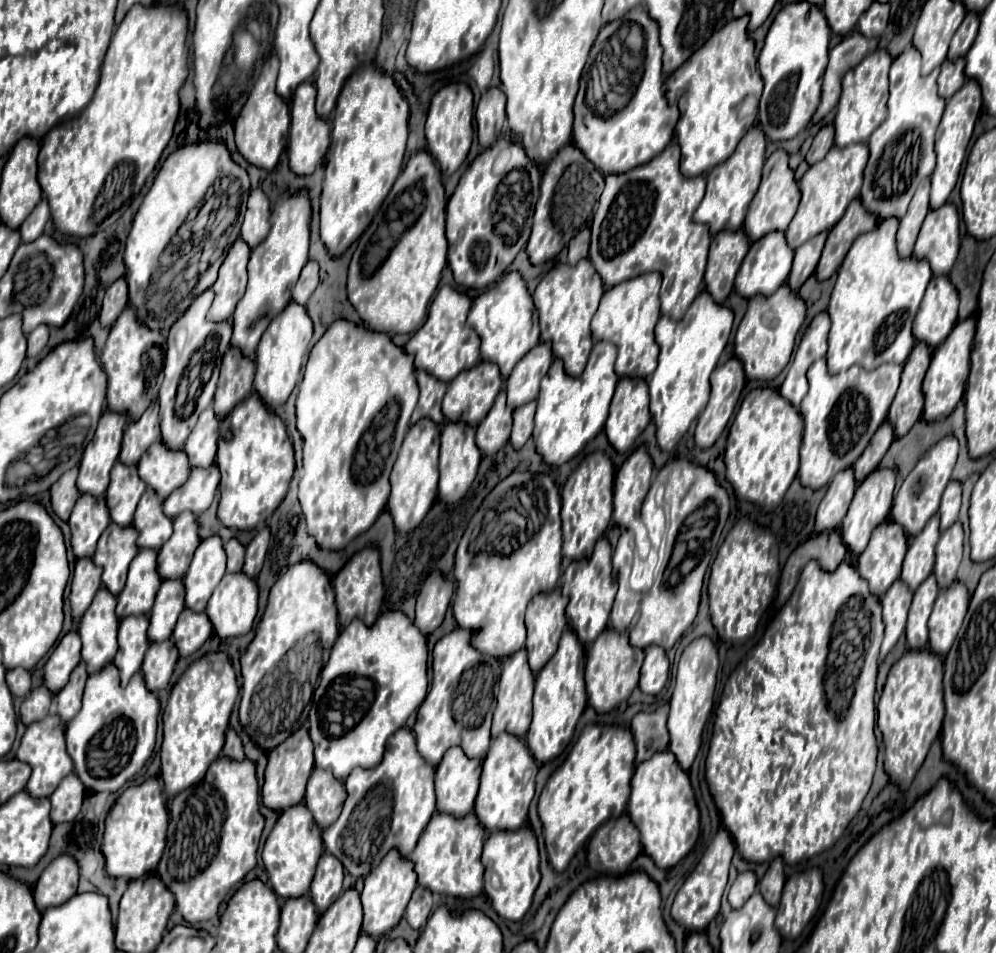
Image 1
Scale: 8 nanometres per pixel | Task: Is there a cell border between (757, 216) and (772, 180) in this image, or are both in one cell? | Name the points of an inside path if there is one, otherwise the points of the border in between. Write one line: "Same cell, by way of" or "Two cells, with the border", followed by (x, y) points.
Same cell, by way of (765, 187)

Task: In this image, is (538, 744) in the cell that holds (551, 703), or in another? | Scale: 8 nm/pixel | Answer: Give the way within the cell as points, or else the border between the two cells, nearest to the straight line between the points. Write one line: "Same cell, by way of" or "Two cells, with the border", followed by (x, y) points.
Same cell, by way of (536, 742)

